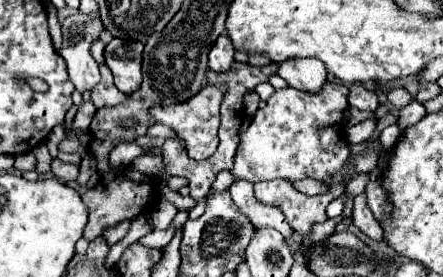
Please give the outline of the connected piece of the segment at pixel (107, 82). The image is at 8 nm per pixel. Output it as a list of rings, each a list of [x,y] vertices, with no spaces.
[[[99,65],[99,71],[101,71],[101,81],[99,85],[91,91],[91,103],[101,109],[105,105],[115,105],[115,103],[123,103],[127,99],[125,93],[119,93],[113,85],[113,75],[109,71],[107,65]]]

